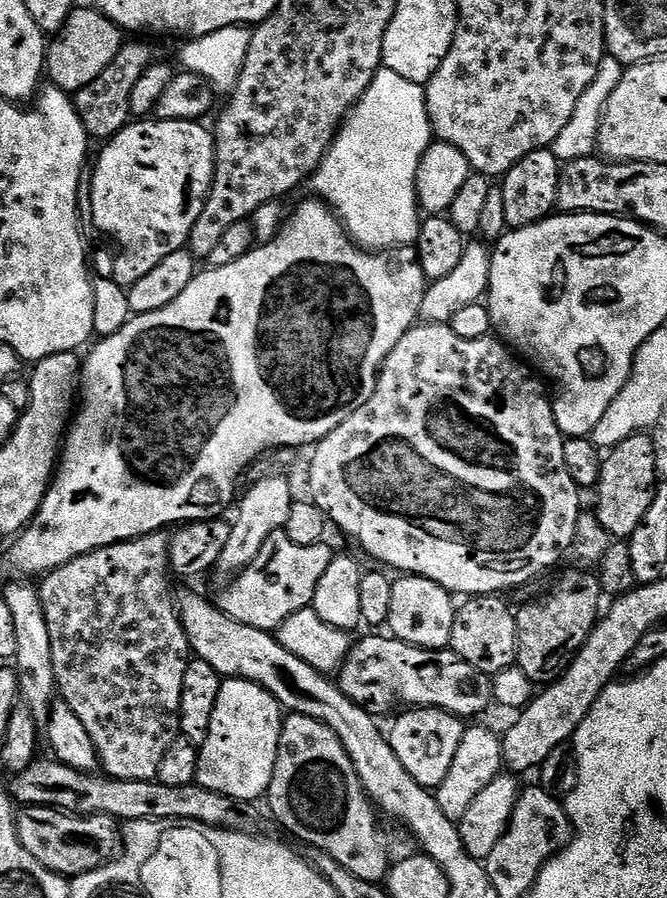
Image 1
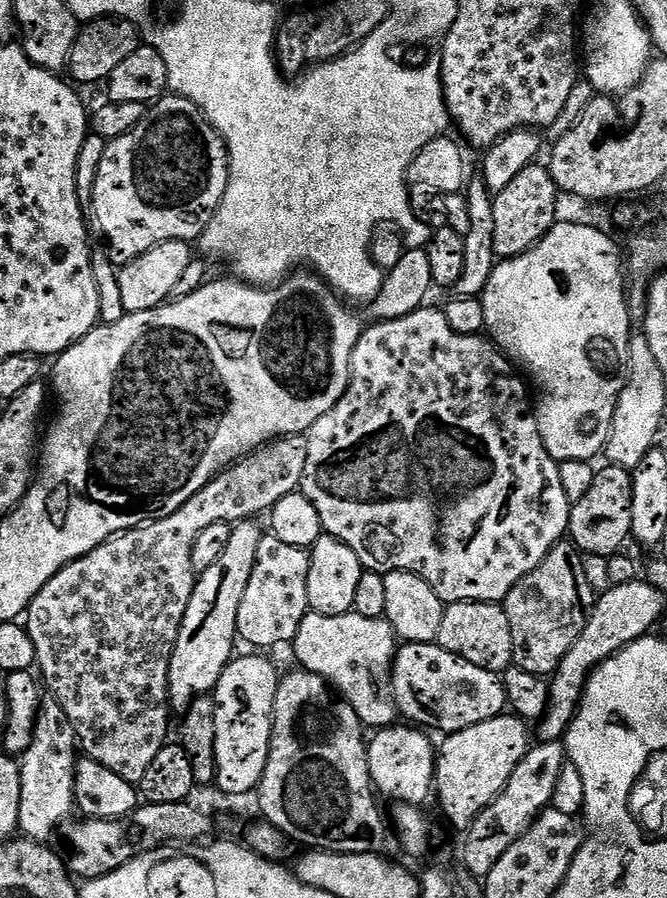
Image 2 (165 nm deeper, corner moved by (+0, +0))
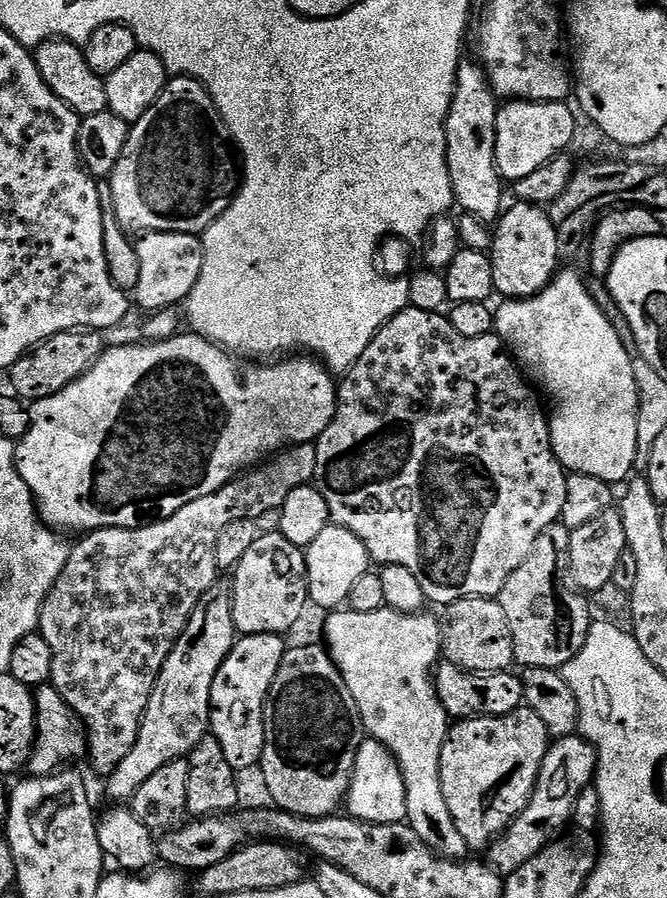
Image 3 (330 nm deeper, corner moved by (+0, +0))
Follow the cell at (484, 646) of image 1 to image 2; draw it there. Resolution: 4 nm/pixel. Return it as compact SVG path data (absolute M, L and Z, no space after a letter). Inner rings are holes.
M467 600L447 605L435 643L450 650L450 654L458 654L458 658L466 658L466 662L474 662L474 666L497 674L514 664L514 634L510 634L510 618L506 618L506 610L500 602Z

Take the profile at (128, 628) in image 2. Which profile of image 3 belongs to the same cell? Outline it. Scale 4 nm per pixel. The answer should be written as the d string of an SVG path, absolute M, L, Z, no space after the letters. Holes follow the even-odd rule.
M311 443L289 446L249 467L214 494L206 494L182 506L182 510L170 518L145 524L143 528L100 528L87 533L81 539L84 541L69 551L66 566L62 574L58 574L58 582L54 582L40 611L38 634L46 638L50 654L54 654L51 687L66 698L66 704L83 722L88 733L88 756L93 770L101 778L111 776L122 766L126 754L134 750L158 674L162 666L166 666L178 638L182 638L198 602L217 583L214 546L218 534L222 534L222 526L232 520L255 517L255 512L279 509L290 490L311 481L315 461L316 450Z

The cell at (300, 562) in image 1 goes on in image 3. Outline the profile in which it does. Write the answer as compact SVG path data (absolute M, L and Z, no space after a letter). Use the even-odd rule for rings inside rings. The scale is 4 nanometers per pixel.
M265 531L256 539L254 546L242 557L242 562L234 570L230 580L232 589L232 609L234 610L234 626L240 636L254 634L274 634L284 636L304 616L304 607L309 607L308 599L308 571L304 561L305 549L294 546L279 531Z

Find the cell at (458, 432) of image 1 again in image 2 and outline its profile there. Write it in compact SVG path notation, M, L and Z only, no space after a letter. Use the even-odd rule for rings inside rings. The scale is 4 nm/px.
M425 306L397 320L382 320L373 325L369 332L367 329L360 337L360 345L352 360L354 375L346 394L330 411L322 414L322 418L318 418L318 422L314 422L314 426L306 433L308 453L303 494L310 498L310 502L314 502L314 510L318 510L320 515L321 529L335 540L350 546L350 550L358 554L360 565L365 570L381 574L413 572L423 576L445 605L467 600L502 602L510 590L522 582L522 578L526 578L542 563L552 547L565 539L572 514L573 504L566 498L566 490L562 488L560 464L548 453L546 446L542 446L534 404L531 399L528 401L529 385L491 339L483 335L457 334L450 322L446 322L439 307Z

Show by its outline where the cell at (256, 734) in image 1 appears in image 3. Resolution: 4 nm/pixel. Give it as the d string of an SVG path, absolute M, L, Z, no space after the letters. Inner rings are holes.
M274 634L240 636L214 678L210 732L222 746L222 754L226 754L226 762L230 762L230 766L237 774L244 774L247 768L255 769L260 759L264 757L264 707L268 701L268 691L278 674L278 666L286 651L284 642L286 642L284 636Z

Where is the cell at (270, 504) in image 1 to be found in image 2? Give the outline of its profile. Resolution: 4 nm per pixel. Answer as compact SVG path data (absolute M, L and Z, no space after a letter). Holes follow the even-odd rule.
M255 519L239 521L232 529L230 543L222 558L218 558L210 570L199 573L170 660L168 702L173 713L183 714L198 697L209 695L222 678L228 661L233 659L232 647L238 644L236 626L242 620L242 609L246 604L244 595L250 592L248 583L254 574L262 535L262 529L256 523Z

